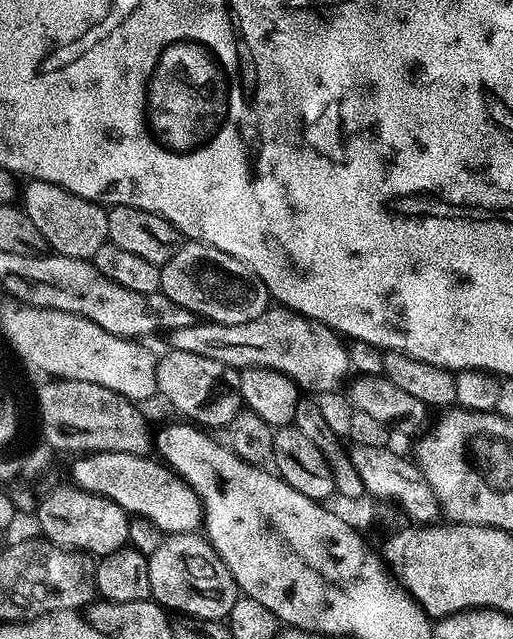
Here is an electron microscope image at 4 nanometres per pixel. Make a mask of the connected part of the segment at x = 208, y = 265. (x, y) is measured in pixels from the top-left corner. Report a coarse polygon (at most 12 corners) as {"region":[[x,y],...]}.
{"region":[[201,240],[160,265],[161,293],[215,324],[271,307],[247,262]]}

